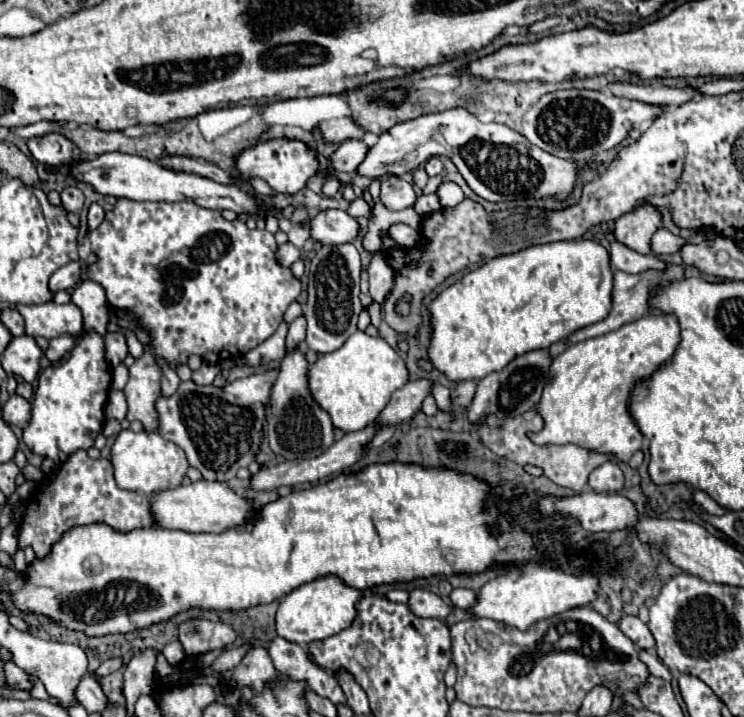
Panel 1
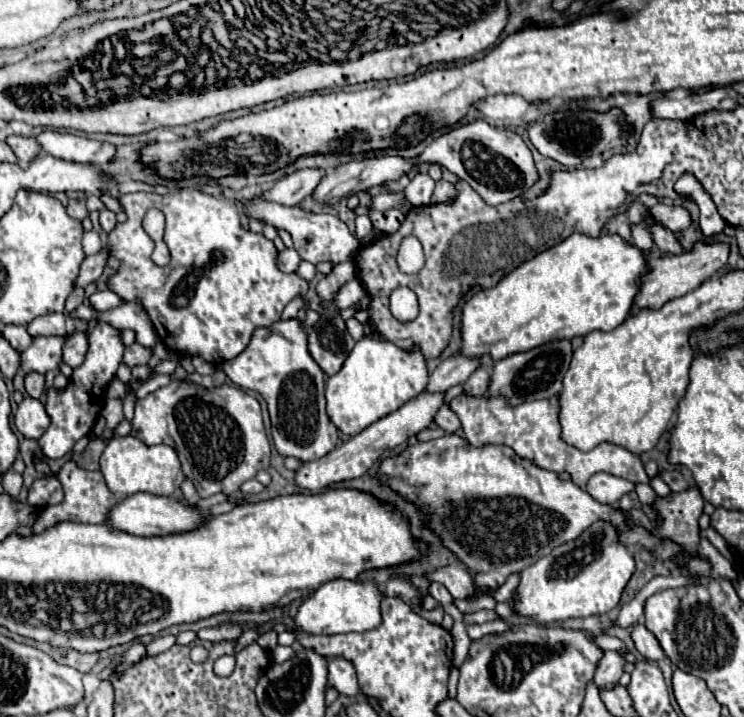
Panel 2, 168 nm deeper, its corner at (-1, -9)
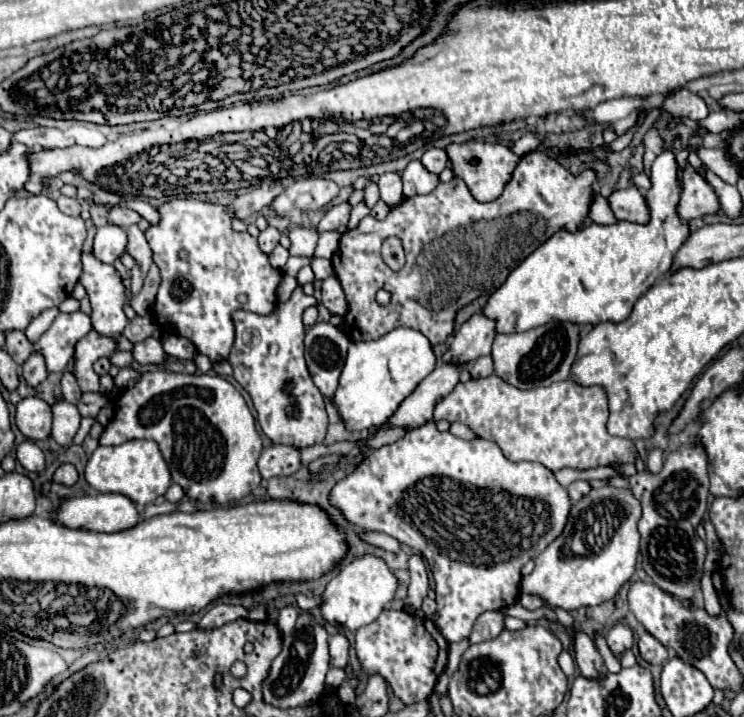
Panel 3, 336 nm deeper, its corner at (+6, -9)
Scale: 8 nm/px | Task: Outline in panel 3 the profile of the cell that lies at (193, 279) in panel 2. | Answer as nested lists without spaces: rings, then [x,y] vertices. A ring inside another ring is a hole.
[[[176,197],[158,207],[162,221],[158,227],[150,227],[146,231],[146,239],[154,253],[154,263],[160,267],[162,283],[156,295],[154,313],[158,315],[158,323],[168,331],[190,339],[198,353],[206,355],[212,363],[224,361],[234,343],[234,323],[232,313],[236,309],[246,309],[258,315],[268,315],[276,307],[276,287],[282,279],[280,271],[276,271],[268,263],[268,255],[260,251],[258,241],[244,233],[232,231],[232,213],[224,205],[214,205],[190,197]],[[180,251],[186,253],[186,259],[180,259]],[[246,295],[246,303],[240,303],[238,297]]]

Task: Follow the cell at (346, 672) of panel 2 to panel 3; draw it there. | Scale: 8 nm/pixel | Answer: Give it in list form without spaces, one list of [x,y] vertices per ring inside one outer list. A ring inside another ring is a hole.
[[[334,633],[330,637],[330,665],[332,667],[346,667],[348,665],[348,649],[350,649],[350,641],[346,635],[342,633]]]

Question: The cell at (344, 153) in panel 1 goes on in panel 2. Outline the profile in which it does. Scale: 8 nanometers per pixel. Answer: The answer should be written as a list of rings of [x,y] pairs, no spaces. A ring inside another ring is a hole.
[[[323,169],[295,171],[289,177],[285,177],[283,181],[279,181],[273,189],[265,191],[261,197],[267,199],[267,201],[275,201],[279,205],[293,207],[293,205],[301,203],[305,197],[311,197],[315,187],[319,185],[319,181],[323,177],[325,177]]]

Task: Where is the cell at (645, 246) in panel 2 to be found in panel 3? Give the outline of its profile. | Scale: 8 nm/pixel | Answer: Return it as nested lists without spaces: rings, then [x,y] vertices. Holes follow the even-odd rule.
[[[594,191],[594,195],[592,195],[592,203],[590,203],[588,217],[590,217],[594,223],[600,223],[600,225],[616,223],[616,217],[612,215],[612,209],[608,207],[608,201],[606,201],[598,191]]]

